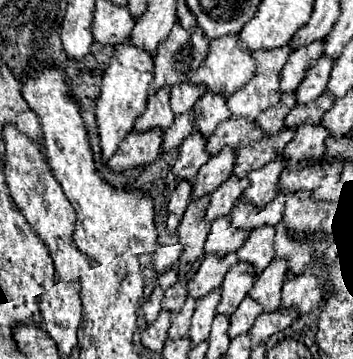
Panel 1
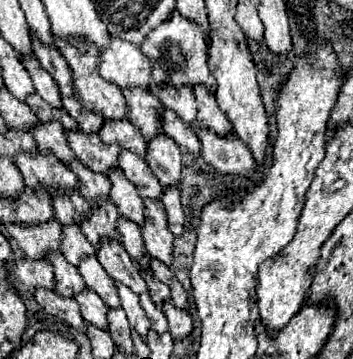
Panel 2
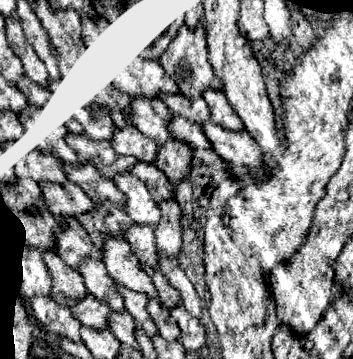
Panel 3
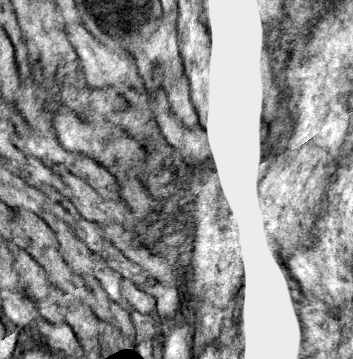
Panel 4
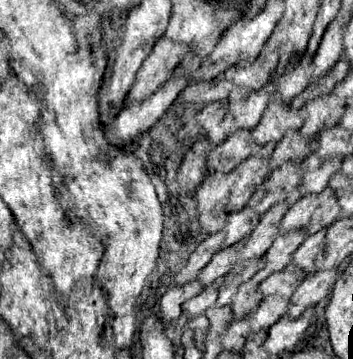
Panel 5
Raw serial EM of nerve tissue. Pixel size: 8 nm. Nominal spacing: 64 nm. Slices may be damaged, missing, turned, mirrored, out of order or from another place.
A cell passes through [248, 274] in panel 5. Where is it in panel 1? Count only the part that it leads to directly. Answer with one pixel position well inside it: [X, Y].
[201, 322]

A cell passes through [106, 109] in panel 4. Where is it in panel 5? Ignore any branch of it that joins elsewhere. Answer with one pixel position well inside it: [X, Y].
[253, 75]

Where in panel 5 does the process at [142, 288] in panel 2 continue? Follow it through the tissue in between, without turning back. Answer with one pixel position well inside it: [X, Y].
[257, 245]

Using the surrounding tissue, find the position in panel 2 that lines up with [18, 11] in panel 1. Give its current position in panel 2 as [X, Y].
[335, 29]

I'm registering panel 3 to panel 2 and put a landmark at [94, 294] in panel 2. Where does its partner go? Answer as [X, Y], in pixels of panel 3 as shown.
[102, 305]

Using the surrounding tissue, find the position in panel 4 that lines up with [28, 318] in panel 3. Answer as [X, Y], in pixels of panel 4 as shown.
[0, 320]

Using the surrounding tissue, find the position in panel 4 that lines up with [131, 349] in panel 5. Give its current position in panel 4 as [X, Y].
[204, 338]

